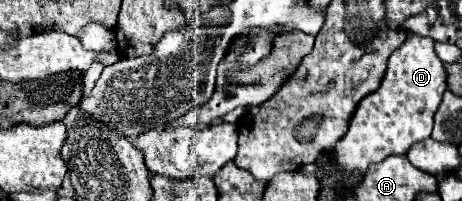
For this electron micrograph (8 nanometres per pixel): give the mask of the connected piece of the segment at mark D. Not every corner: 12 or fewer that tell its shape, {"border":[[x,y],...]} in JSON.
{"border":[[410,36],[330,152],[366,174],[426,140],[446,90],[434,40]]}

